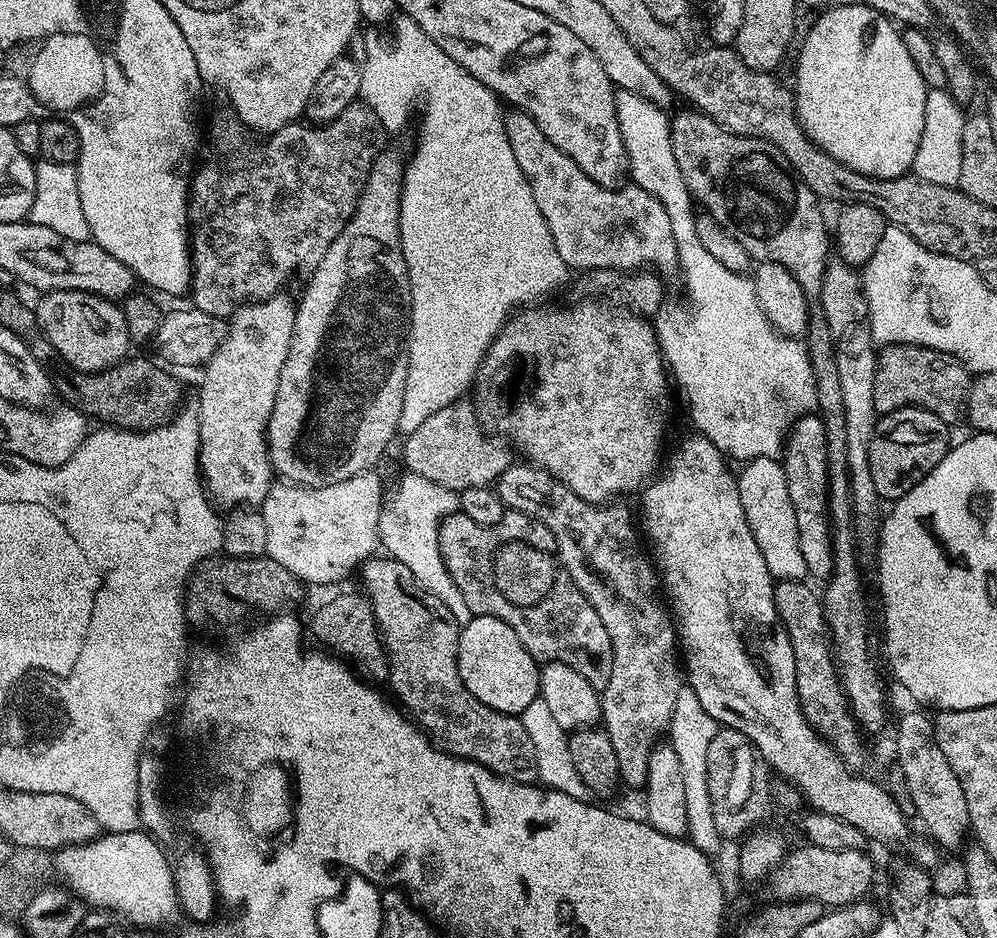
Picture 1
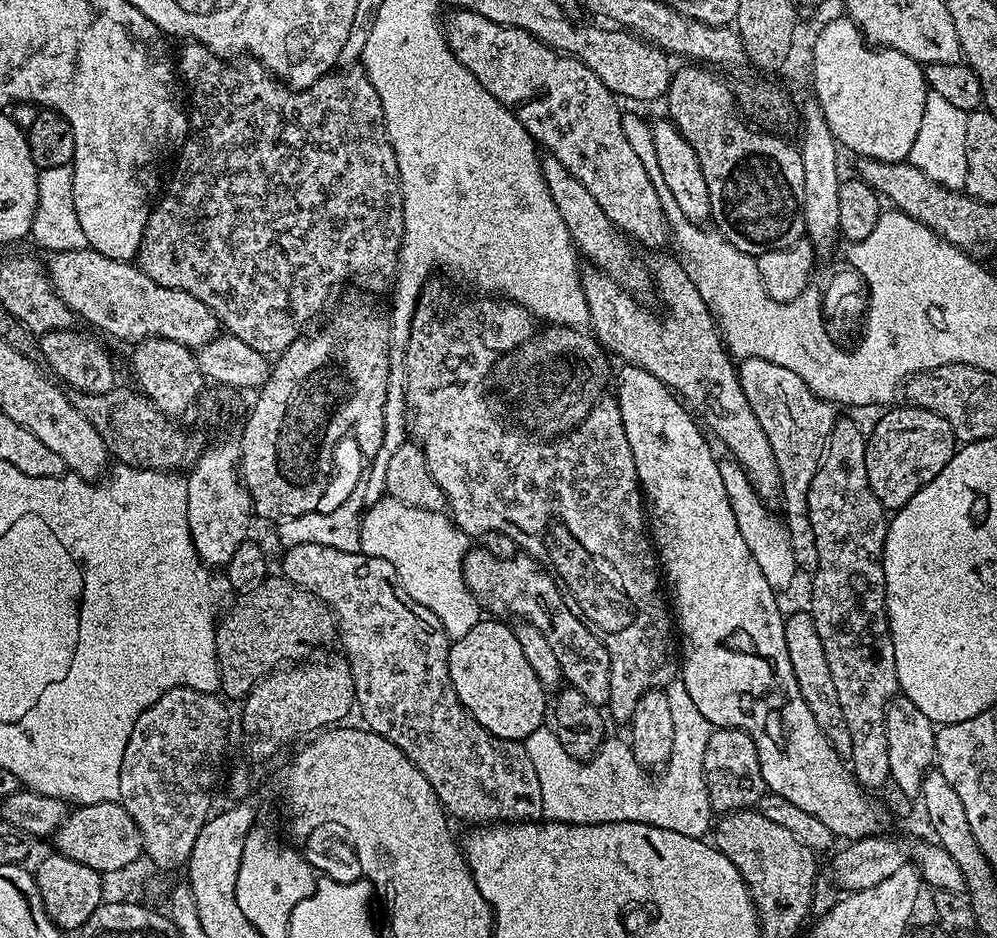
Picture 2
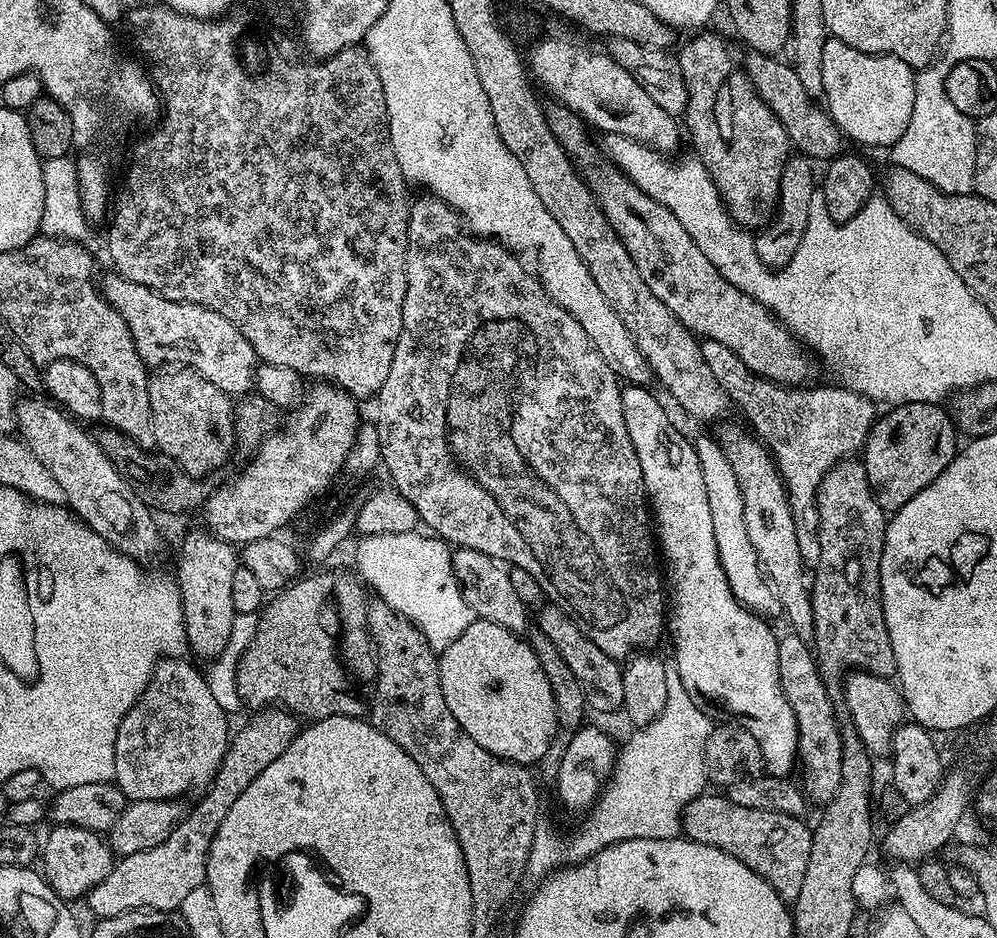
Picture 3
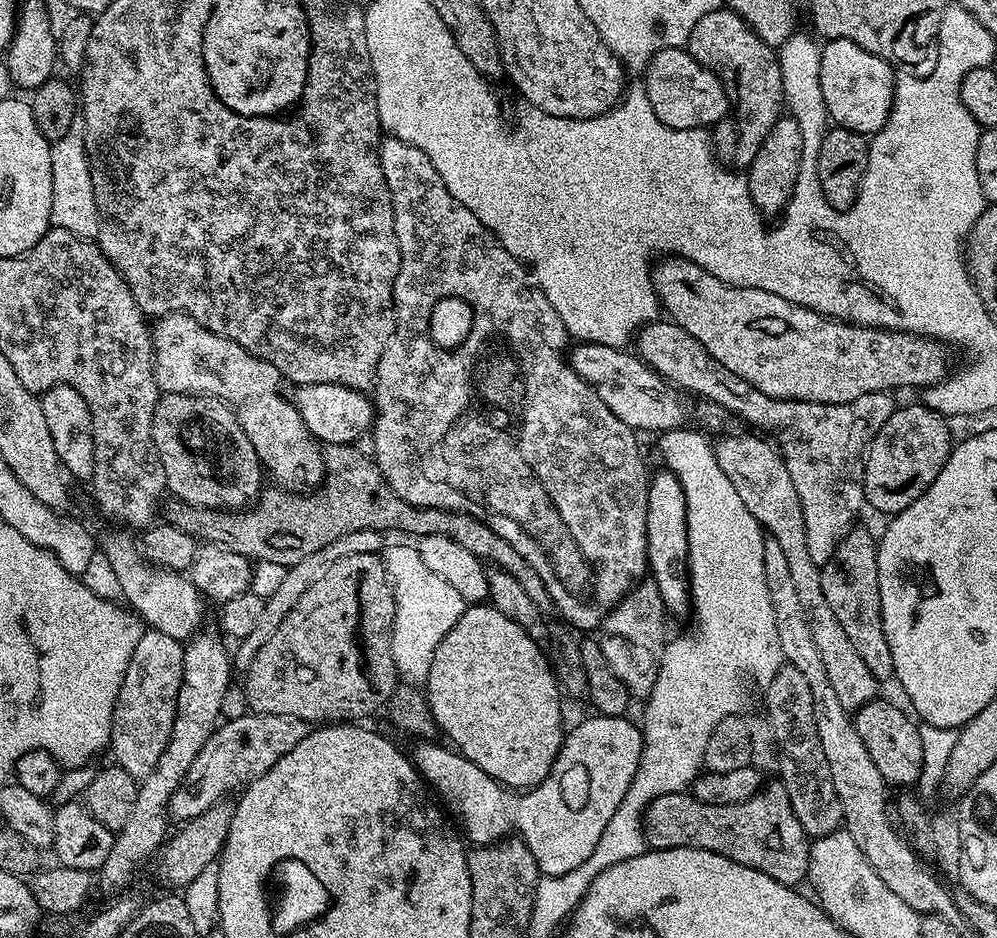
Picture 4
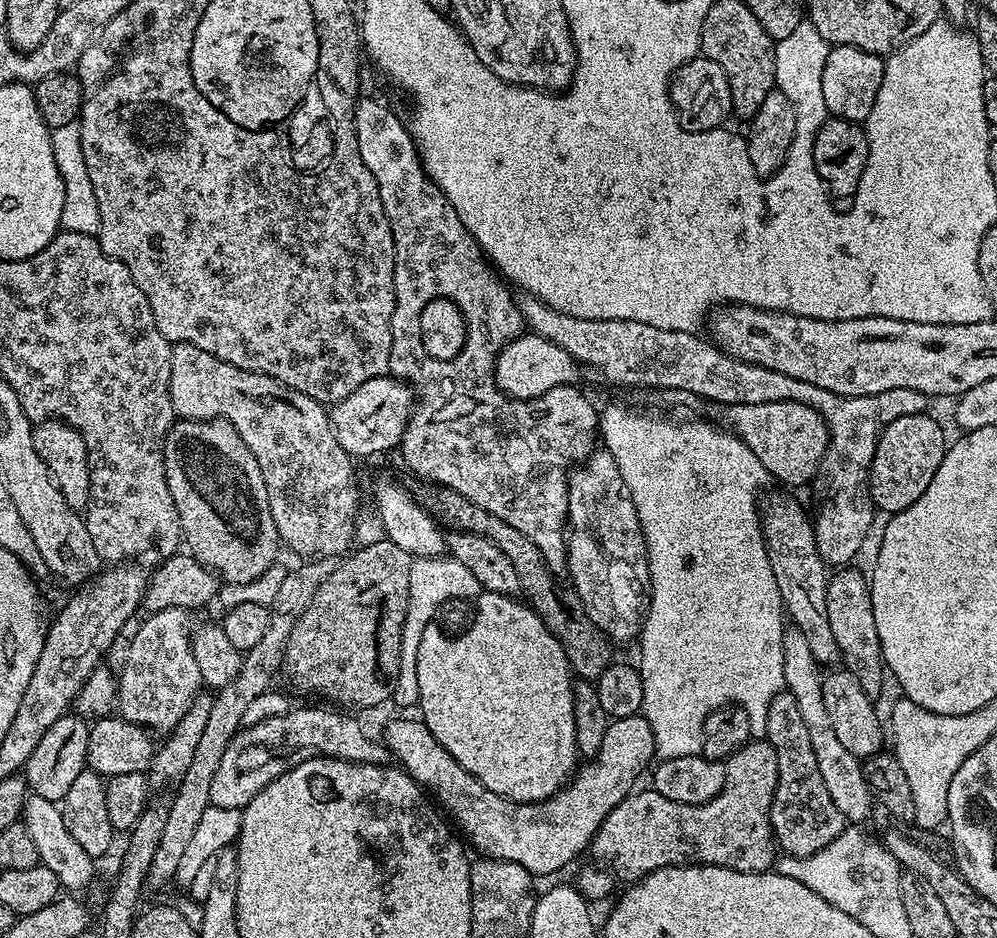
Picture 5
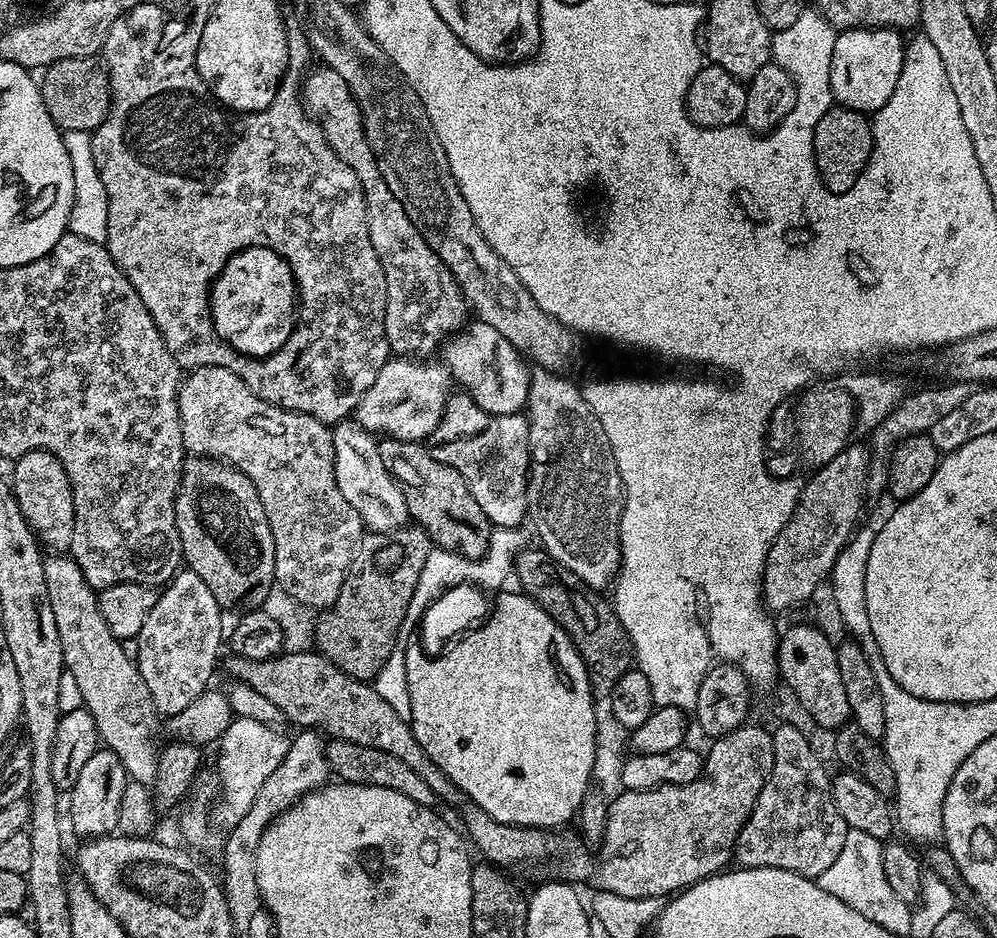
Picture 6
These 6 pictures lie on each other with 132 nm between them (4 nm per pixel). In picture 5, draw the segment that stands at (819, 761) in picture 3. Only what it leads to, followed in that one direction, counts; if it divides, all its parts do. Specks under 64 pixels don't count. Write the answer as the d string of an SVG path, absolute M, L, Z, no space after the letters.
M785 690L776 695L774 702L770 702L770 710L766 714L766 738L770 746L774 746L774 754L778 754L778 786L774 802L770 806L770 822L779 851L790 856L818 854L818 850L830 846L830 842L834 842L834 838L842 834L846 821L842 810L834 806L834 798L830 798L826 782L822 782L822 770L818 770L818 758L814 758L814 745L810 743L810 733L806 730L802 710L798 710L794 694Z

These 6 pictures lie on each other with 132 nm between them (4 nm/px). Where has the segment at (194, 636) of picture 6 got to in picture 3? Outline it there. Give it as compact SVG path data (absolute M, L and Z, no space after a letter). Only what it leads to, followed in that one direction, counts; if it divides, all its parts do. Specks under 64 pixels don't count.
M165 658L156 665L156 671L152 673L152 681L148 684L148 689L140 695L140 701L135 704L126 714L126 718L121 722L118 730L118 738L116 739L116 757L114 758L114 770L116 771L114 782L123 790L125 797L129 801L134 800L174 800L179 801L180 796L184 796L187 792L192 792L195 788L199 790L207 789L212 780L216 776L216 772L222 766L224 755L228 749L230 739L230 731L228 732L229 713L222 710L222 706L218 706L217 699L214 694L210 694L210 686L208 685L205 673L200 672L196 668L192 668L193 661L188 658Z

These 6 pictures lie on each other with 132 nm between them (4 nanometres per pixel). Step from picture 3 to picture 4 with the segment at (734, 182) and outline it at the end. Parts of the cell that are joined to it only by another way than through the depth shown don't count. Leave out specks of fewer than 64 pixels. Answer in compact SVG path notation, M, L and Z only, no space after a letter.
M721 6L712 12L707 12L702 18L698 18L698 26L690 30L686 50L702 67L709 68L720 79L724 93L730 97L728 115L719 120L710 132L712 150L716 153L716 159L733 170L747 169L748 165L754 162L754 154L758 152L762 142L770 134L774 122L780 119L782 109L786 104L777 49L762 42L762 38L758 38L758 34L754 34L754 30L750 30L750 26L746 26L746 22L742 22L742 18L734 14L731 8Z

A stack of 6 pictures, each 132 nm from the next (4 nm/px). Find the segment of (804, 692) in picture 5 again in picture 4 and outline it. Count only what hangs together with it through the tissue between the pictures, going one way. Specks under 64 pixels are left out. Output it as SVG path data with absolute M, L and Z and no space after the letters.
M771 538L764 541L764 569L766 590L770 603L774 605L774 627L778 630L782 654L787 663L806 674L806 683L810 686L810 694L814 698L814 726L818 726L822 754L826 754L830 778L834 778L834 790L838 790L838 798L842 802L843 831L848 832L850 838L854 838L854 846L858 846L866 862L874 866L874 874L878 874L878 878L882 878L882 882L886 882L886 886L890 886L890 890L894 890L894 894L898 894L898 898L902 898L906 906L924 916L940 916L944 920L959 921L961 915L956 909L953 895L949 895L936 881L936 876L930 869L920 865L923 864L921 857L913 852L911 844L894 827L888 800L889 789L882 774L878 774L878 766L870 762L870 754L866 754L866 746L862 746L862 738L858 738L856 733L853 717L844 709L842 702L838 702L836 691L830 687L830 678L826 675L822 658L814 646L814 638L810 635L810 622L806 622L806 613L802 610L802 602L798 598L794 581L790 578L786 558L778 542Z

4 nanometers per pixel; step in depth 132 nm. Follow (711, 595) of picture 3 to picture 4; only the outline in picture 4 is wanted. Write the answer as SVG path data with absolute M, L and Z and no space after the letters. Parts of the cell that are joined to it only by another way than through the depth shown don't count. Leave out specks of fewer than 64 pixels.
M660 470L648 482L646 506L646 546L648 547L648 572L650 579L662 594L665 613L669 617L689 615L692 594L688 579L688 519L686 494L673 472Z

